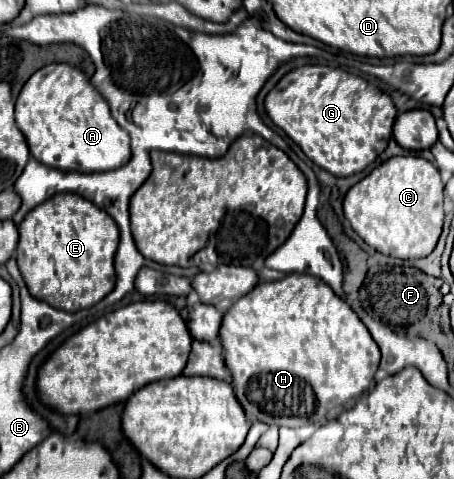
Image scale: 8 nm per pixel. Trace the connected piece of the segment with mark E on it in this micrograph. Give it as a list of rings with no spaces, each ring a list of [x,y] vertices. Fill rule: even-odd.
[[[75,193],[53,195],[43,201],[31,213],[25,215],[19,225],[19,243],[17,243],[17,265],[25,279],[27,289],[39,301],[49,303],[55,309],[63,311],[81,311],[99,303],[115,287],[115,267],[113,257],[119,243],[119,229],[107,211],[95,207],[91,201]]]

